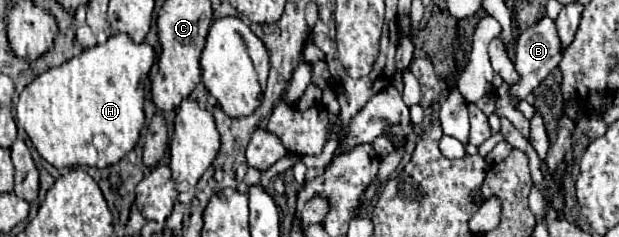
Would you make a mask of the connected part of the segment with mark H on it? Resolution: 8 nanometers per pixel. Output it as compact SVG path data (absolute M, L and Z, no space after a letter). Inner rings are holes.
M115 34L105 44L97 44L85 50L81 56L69 60L69 64L51 68L37 76L19 96L17 122L31 138L37 152L55 168L67 166L95 166L107 168L117 164L127 152L131 152L139 140L145 124L145 80L155 64L155 50L147 42L133 42L127 34Z

